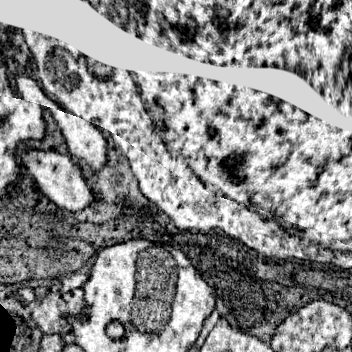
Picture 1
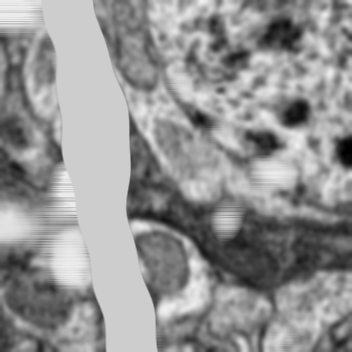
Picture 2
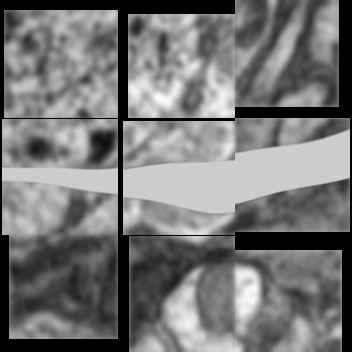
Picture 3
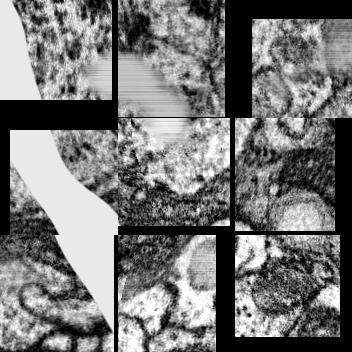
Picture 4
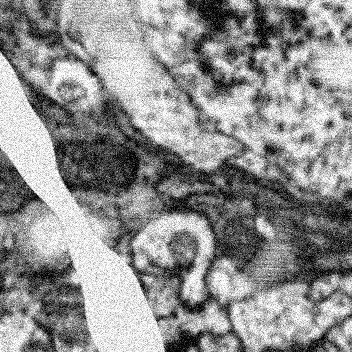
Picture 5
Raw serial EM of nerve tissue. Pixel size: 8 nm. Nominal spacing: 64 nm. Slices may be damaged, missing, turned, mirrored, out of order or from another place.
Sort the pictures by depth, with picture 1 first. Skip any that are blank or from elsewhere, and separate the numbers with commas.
1, 3, 2, 4, 5

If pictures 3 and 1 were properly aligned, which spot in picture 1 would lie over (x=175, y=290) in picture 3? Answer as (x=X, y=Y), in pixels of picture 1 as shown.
(x=198, y=278)

